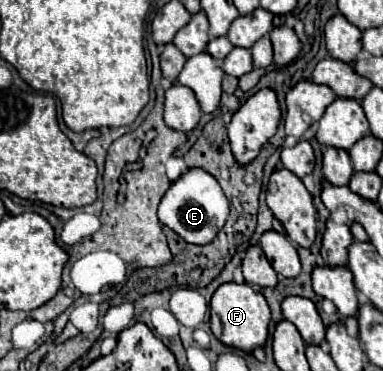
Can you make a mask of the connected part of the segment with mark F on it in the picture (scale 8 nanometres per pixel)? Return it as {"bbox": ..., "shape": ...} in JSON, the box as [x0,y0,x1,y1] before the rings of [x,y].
{"bbox":[210,282,270,354],"shape":[[[228,282],[222,284],[210,302],[210,326],[212,334],[230,348],[238,348],[246,354],[252,354],[256,348],[264,346],[268,340],[268,326],[270,326],[270,308],[260,292],[254,292],[250,284],[236,284]]]}

